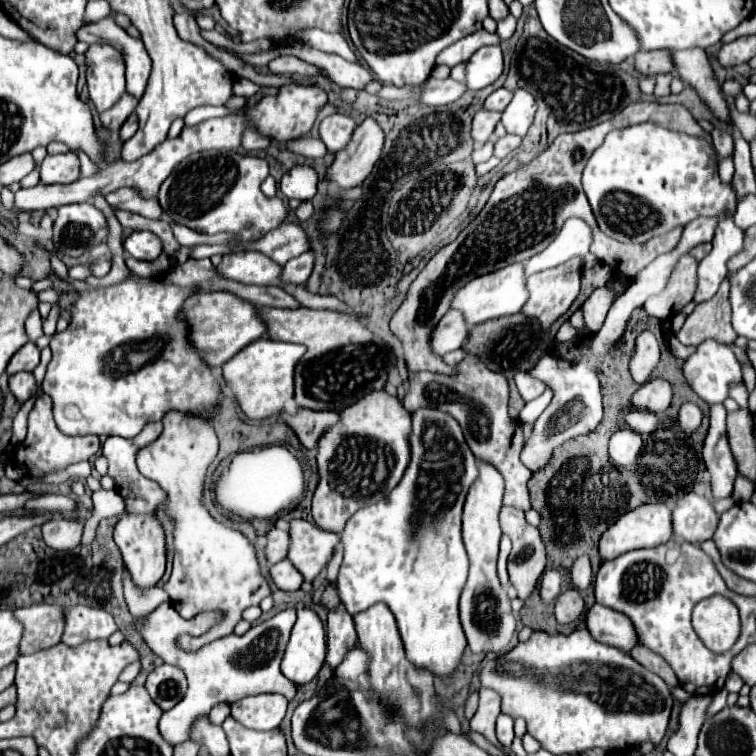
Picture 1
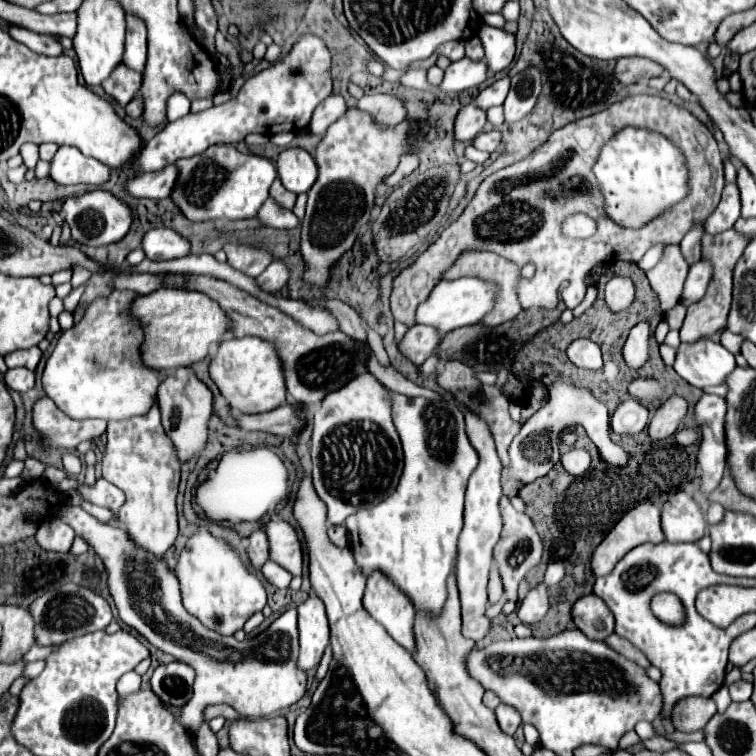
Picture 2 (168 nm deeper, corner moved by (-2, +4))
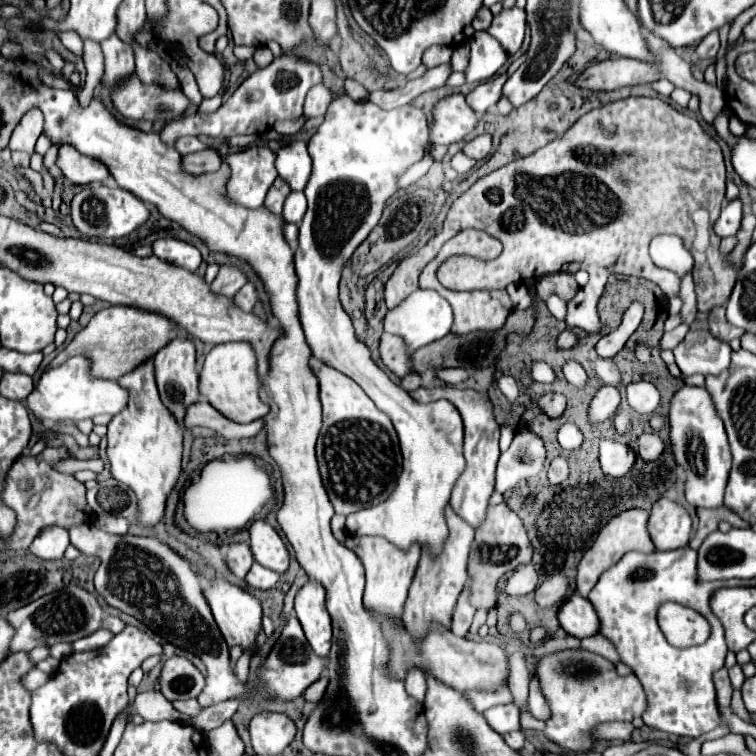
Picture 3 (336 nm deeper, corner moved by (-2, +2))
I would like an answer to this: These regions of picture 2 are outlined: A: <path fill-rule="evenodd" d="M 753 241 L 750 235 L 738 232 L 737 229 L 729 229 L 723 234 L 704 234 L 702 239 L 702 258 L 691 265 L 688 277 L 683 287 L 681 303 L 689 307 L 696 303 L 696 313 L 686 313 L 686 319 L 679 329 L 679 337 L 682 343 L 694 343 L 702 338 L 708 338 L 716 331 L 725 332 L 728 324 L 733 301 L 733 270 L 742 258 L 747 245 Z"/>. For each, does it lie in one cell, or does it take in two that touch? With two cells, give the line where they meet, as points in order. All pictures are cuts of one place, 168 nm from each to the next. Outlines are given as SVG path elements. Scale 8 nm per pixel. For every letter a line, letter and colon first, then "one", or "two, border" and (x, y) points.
A: two, border (703, 260), (708, 259), (711, 262), (713, 272), (705, 293), (695, 302)

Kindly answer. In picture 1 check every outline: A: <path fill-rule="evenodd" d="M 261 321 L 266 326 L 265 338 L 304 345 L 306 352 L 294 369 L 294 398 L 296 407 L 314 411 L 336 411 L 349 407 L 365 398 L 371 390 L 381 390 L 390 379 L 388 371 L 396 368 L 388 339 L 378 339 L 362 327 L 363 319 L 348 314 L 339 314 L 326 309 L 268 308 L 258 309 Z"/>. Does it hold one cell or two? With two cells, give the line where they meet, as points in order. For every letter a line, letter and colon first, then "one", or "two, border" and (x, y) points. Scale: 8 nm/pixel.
A: one

